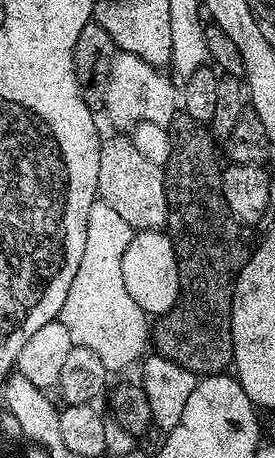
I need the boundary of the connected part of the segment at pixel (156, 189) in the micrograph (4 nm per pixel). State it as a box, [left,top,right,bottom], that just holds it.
[96,137,168,231]

